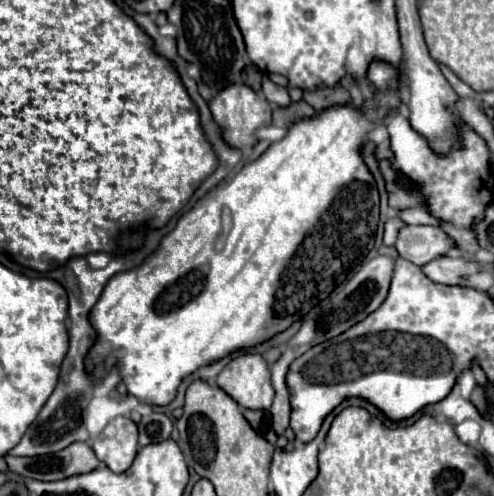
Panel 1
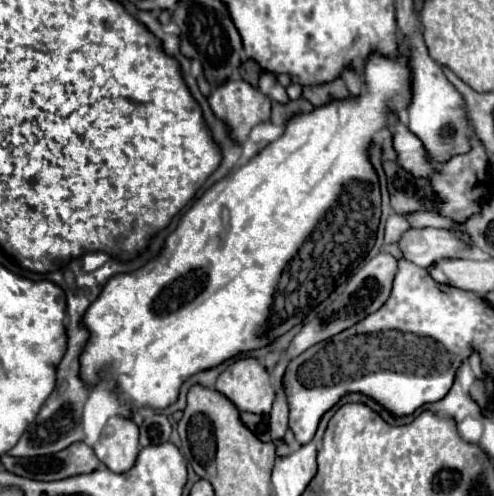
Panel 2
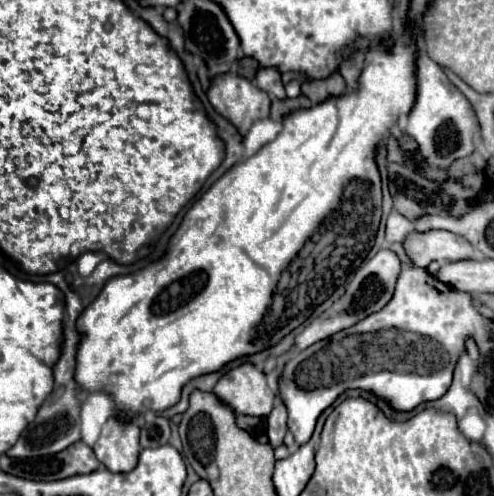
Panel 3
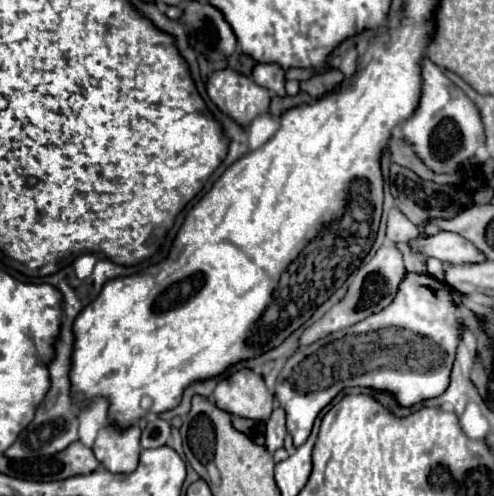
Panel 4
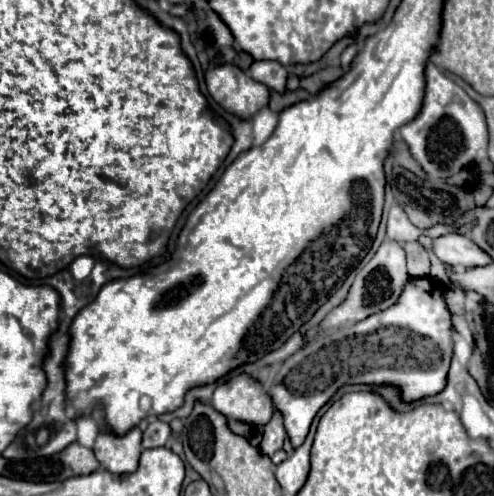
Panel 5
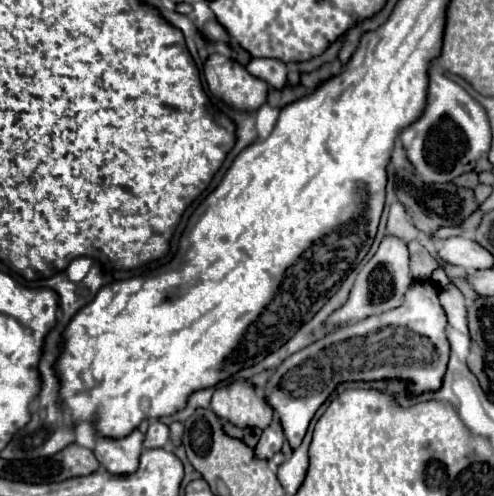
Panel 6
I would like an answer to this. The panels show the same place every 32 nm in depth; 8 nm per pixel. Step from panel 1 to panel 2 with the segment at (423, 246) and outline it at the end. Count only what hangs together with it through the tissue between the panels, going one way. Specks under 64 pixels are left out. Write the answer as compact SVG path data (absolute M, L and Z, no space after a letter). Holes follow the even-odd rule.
M408 228L402 234L398 246L406 260L422 268L430 266L436 260L454 258L470 250L470 246L464 240L440 228Z

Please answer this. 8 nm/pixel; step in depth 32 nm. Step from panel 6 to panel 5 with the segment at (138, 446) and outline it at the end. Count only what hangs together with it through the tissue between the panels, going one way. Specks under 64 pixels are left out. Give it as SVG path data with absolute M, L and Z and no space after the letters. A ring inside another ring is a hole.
M134 426L126 434L100 430L94 444L94 454L106 470L114 474L128 474L138 468L138 458L142 454L140 440L142 432L138 426Z

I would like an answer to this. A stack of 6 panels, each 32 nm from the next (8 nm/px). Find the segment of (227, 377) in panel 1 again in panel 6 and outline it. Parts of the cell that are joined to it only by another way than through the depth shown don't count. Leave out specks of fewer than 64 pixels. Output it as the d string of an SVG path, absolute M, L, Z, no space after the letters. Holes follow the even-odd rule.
M234 380L228 386L220 386L212 396L210 408L222 420L236 426L266 428L274 418L272 408L268 408L268 400L260 398L248 380Z

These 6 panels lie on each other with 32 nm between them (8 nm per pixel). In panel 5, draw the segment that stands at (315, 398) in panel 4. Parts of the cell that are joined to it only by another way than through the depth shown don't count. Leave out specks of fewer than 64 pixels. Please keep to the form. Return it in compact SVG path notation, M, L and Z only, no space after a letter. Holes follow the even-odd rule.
M408 278L400 300L396 300L392 308L352 326L322 334L282 364L270 388L270 396L284 414L284 426L294 448L308 436L318 410L342 386L392 386L400 390L404 402L416 402L444 390L454 354L452 312L446 306L444 294L446 288L434 278Z

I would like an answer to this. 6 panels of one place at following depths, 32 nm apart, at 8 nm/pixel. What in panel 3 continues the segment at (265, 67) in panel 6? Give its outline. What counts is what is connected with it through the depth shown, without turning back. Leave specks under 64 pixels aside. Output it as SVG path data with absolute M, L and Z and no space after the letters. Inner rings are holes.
M260 68L256 74L256 86L264 92L268 92L270 96L278 98L278 100L286 100L286 92L284 86L280 82L280 72L272 70L272 68Z

